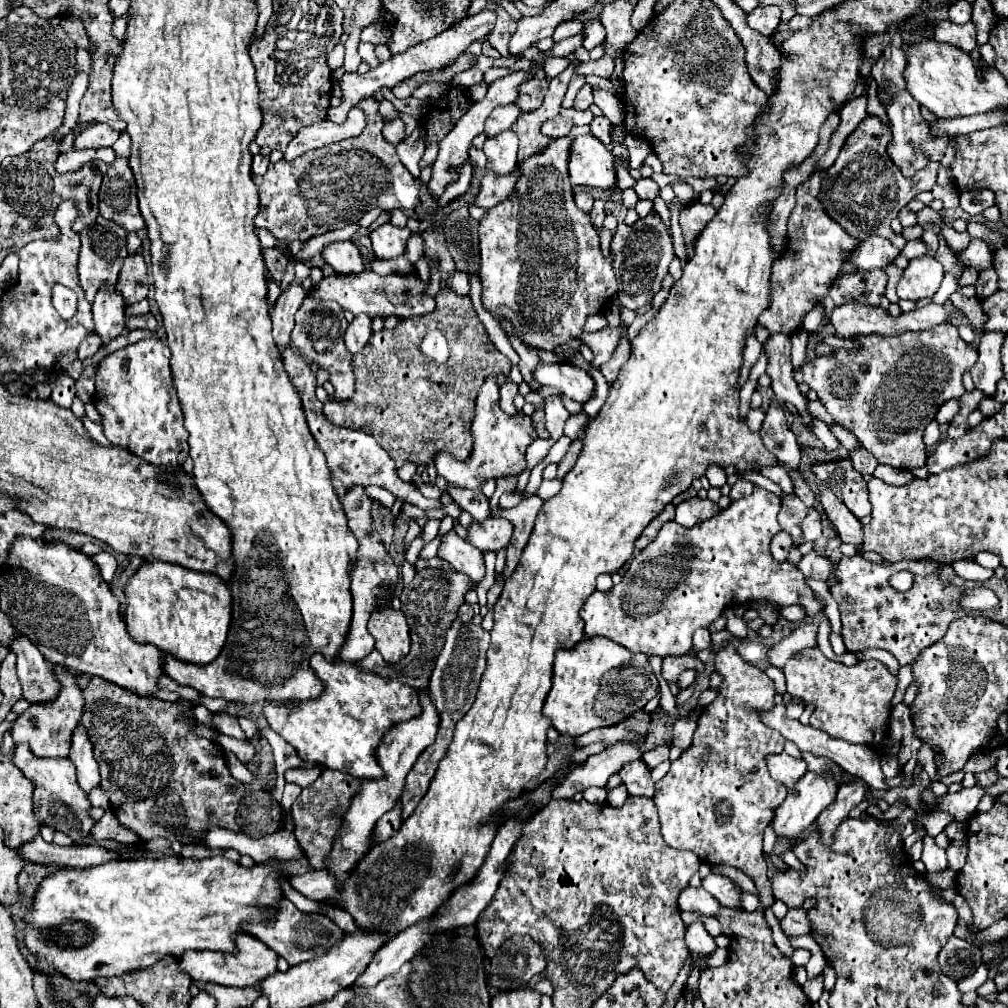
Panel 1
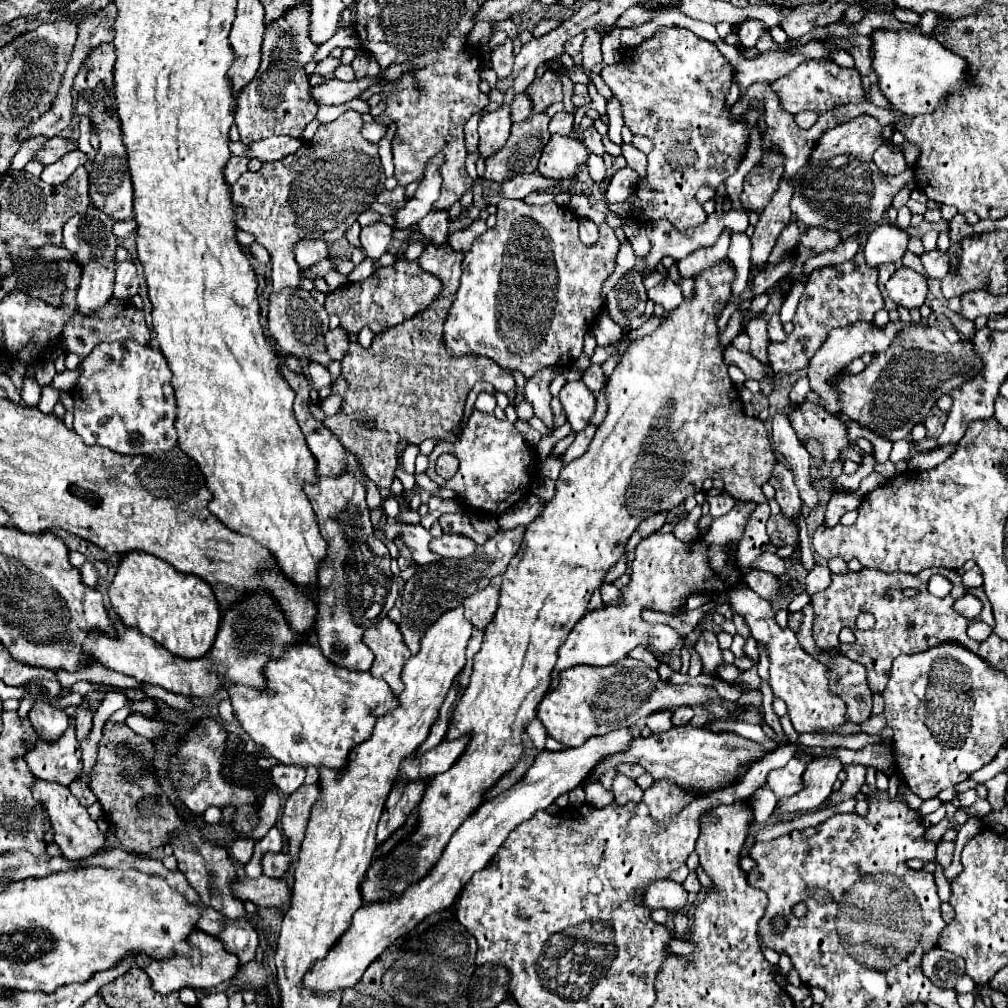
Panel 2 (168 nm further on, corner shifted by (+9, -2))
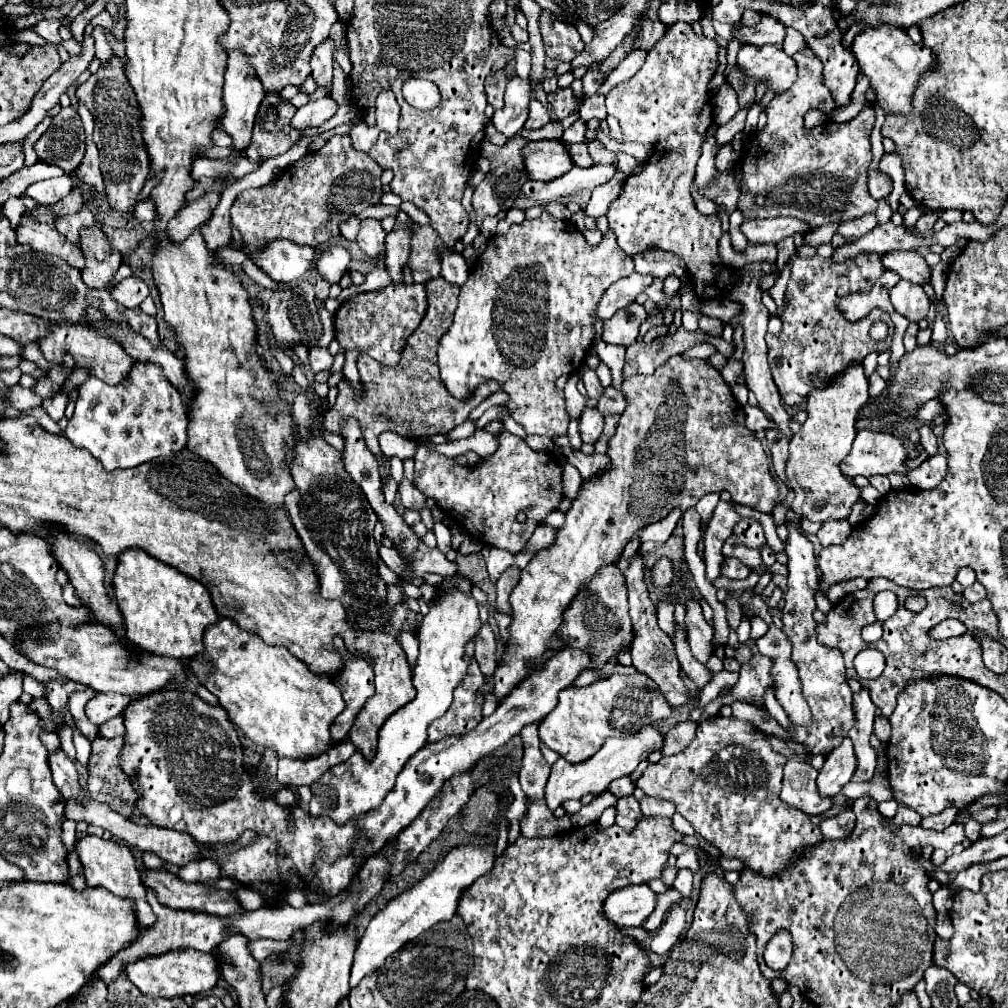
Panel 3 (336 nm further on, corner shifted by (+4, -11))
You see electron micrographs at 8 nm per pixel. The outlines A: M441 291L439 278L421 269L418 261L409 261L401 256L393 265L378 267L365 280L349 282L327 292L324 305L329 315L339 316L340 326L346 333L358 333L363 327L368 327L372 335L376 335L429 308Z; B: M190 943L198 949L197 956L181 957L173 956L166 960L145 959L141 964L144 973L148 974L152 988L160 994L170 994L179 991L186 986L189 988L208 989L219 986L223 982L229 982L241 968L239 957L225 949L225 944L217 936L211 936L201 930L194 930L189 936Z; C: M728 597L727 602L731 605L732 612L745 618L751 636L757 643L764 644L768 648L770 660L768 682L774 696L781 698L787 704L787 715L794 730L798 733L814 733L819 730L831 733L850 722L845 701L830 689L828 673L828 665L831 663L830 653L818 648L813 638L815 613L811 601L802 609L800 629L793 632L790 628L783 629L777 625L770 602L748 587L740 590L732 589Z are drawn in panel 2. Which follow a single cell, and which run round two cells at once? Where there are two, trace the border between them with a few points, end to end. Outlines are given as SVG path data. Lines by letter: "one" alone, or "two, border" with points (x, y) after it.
A: one
B: one
C: two, border (796, 632), (795, 637), (799, 644), (827, 665)

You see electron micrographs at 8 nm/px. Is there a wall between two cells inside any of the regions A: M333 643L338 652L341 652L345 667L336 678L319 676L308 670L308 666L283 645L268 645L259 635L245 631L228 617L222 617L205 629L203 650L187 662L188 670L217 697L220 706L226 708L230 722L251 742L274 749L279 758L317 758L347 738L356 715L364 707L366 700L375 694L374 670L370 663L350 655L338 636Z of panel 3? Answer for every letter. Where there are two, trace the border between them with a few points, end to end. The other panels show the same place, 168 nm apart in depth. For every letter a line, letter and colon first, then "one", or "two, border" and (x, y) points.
A: two, border (333, 678), (344, 700), (344, 708), (330, 726), (331, 739), (335, 744)

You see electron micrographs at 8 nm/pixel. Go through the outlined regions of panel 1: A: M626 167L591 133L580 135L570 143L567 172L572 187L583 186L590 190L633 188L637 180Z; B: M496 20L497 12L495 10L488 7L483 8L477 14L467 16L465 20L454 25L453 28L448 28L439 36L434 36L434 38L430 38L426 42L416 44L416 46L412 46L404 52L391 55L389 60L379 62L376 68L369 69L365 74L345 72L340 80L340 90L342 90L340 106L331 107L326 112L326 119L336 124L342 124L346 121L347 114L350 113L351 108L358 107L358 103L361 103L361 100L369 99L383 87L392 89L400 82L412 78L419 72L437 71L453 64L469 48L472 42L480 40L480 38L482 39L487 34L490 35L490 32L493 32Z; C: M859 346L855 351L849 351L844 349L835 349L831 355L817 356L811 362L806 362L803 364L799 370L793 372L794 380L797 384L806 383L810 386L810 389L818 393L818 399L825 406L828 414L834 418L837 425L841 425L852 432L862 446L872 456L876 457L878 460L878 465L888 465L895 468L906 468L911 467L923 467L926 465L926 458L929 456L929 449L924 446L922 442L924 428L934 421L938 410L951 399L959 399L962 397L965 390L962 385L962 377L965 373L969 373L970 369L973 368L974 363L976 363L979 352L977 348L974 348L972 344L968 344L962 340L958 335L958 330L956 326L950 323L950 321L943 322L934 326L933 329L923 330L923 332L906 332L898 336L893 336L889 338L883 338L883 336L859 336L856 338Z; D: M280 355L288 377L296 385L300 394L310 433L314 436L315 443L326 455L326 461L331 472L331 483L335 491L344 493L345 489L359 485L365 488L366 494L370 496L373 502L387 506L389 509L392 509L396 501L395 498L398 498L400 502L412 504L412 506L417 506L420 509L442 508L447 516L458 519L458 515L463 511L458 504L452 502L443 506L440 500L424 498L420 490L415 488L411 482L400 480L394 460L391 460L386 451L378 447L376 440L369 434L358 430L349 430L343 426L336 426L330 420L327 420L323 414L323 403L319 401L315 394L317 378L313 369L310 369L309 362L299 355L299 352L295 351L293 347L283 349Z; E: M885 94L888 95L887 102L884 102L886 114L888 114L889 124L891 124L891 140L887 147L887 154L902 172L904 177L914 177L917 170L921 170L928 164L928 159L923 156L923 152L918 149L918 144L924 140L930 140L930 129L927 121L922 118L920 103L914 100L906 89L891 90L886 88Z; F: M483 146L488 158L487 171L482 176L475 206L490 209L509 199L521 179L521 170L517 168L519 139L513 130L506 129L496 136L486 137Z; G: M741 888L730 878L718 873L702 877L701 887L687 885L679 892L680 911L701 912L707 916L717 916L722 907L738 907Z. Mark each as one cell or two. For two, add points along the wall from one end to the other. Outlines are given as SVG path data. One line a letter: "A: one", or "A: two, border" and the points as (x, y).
A: two, border (616, 157), (613, 160), (616, 170), (616, 186)
B: one
C: one
D: two, border (364, 487), (366, 485), (379, 485), (396, 497)
E: one
F: two, border (516, 168), (504, 174), (497, 174), (494, 171), (487, 170)
G: two, border (700, 887), (703, 887), (722, 906)

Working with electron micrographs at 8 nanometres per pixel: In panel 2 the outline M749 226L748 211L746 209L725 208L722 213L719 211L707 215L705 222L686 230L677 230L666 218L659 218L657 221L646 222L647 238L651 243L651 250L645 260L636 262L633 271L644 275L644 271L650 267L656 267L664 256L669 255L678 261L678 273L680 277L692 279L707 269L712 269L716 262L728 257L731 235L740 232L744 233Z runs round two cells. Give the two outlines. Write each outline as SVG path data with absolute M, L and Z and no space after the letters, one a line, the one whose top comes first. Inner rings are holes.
M725 208L722 213L719 211L713 212L711 215L707 215L705 222L695 227L686 230L677 230L673 227L671 222L666 221L666 218L659 218L657 221L646 222L645 228L647 229L647 238L651 243L651 250L646 256L645 260L636 262L633 266L633 271L644 275L644 271L650 267L656 267L658 263L663 259L664 256L669 255L675 261L680 261L683 258L689 256L702 247L713 246L715 242L720 238L721 233L724 229L731 229L736 232L744 233L749 226L748 211L746 209L731 209Z
M724 229L720 238L713 246L702 247L689 254L688 257L678 261L678 273L680 277L684 277L685 279L697 277L700 273L704 273L705 270L712 269L716 265L716 262L728 257L732 234L734 234L733 230Z

